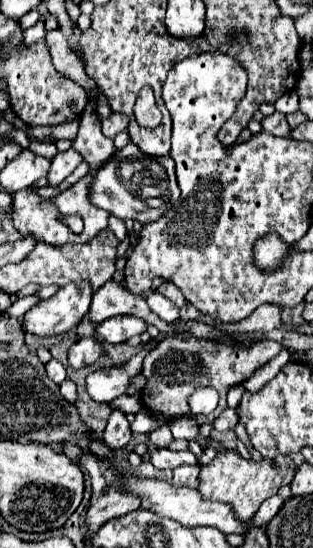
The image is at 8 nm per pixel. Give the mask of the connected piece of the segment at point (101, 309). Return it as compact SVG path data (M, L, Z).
M113 279L109 281L109 285L105 285L101 291L95 293L93 301L91 301L91 309L89 309L89 317L97 323L115 317L115 315L135 315L145 319L147 323L155 325L163 335L167 337L181 337L183 331L175 329L173 323L165 323L161 321L147 305L145 297L141 295L133 295L127 293L125 287L121 287L119 283L115 283Z

